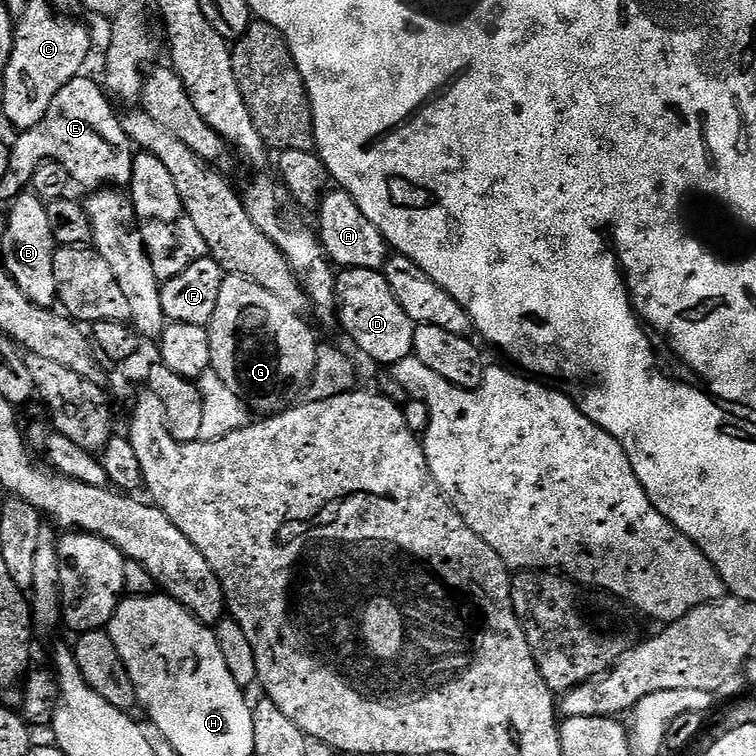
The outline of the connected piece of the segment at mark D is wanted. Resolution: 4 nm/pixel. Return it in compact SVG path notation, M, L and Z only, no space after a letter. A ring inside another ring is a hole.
M345 268L339 273L336 282L336 298L338 301L338 324L339 327L344 327L344 332L369 356L372 360L377 360L380 364L385 364L385 366L391 366L402 362L402 358L413 355L412 347L414 346L414 330L416 325L412 323L412 319L406 314L406 310L402 308L398 302L398 298L394 296L394 290L390 288L390 282L384 277L383 271L377 270L375 268Z

